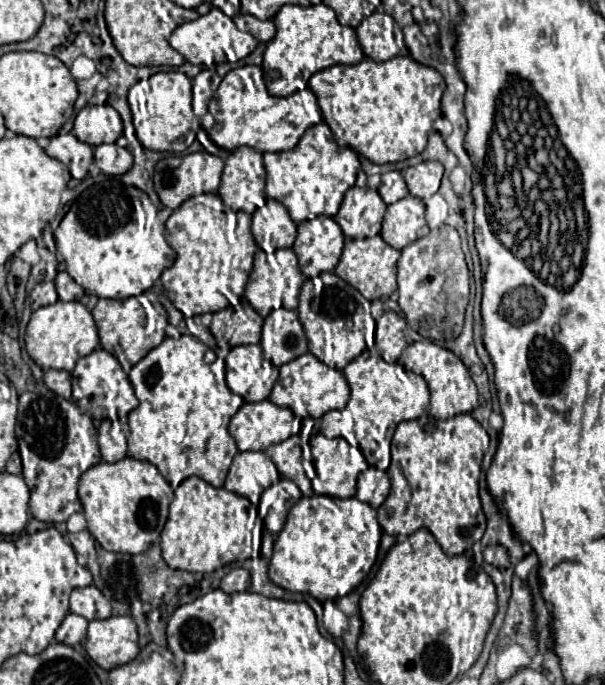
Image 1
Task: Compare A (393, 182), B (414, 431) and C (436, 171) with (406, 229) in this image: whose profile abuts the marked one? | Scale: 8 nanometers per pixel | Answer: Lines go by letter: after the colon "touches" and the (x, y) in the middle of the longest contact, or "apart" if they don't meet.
A: touches (399, 200)
B: apart
C: touches (416, 196)

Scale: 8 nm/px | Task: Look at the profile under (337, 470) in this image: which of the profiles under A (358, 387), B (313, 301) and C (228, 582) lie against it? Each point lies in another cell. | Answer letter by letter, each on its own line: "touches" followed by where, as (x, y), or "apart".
A: touches (333, 438)
B: apart
C: apart

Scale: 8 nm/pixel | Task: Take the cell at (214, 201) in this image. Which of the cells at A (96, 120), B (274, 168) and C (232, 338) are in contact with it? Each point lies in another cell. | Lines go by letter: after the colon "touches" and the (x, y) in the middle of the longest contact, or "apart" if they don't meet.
A: apart
B: apart
C: touches (224, 308)

